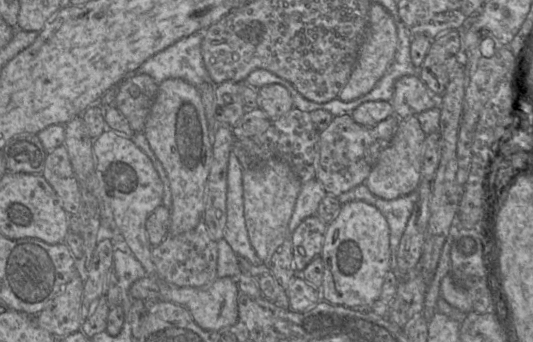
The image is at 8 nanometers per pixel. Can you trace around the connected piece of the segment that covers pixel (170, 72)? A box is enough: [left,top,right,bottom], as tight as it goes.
[127,32,214,88]

